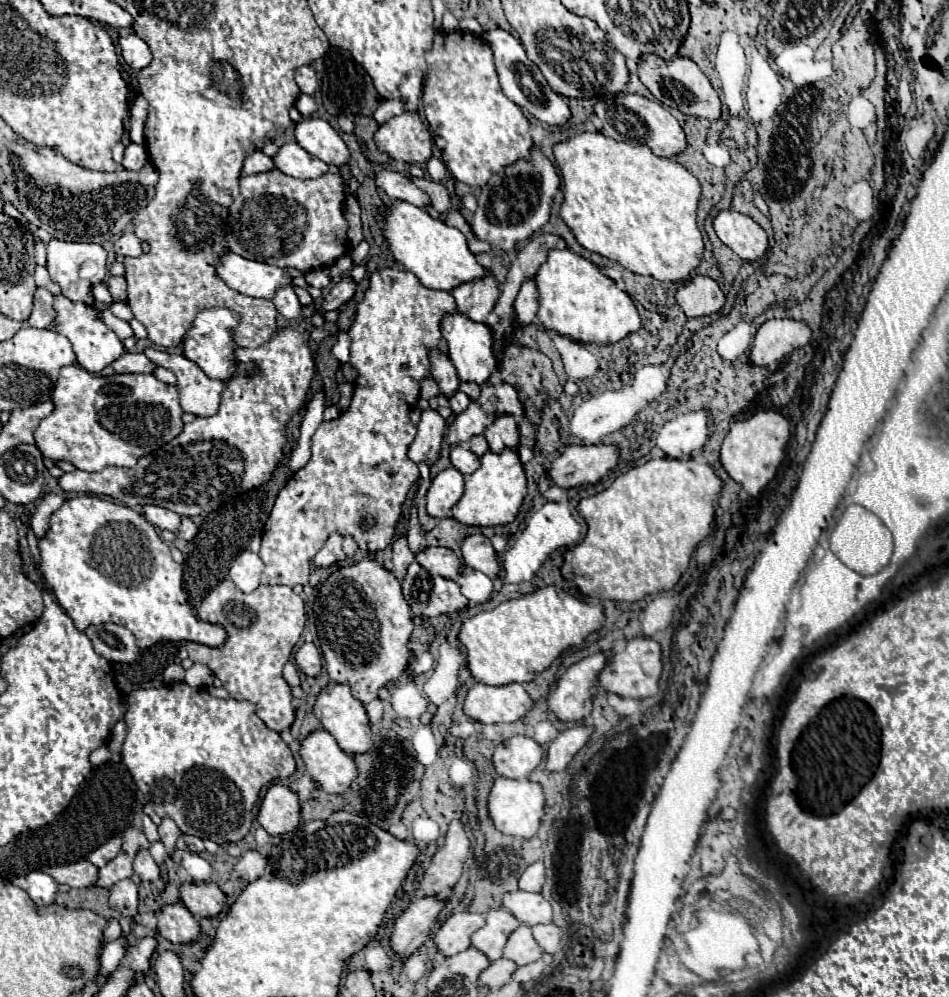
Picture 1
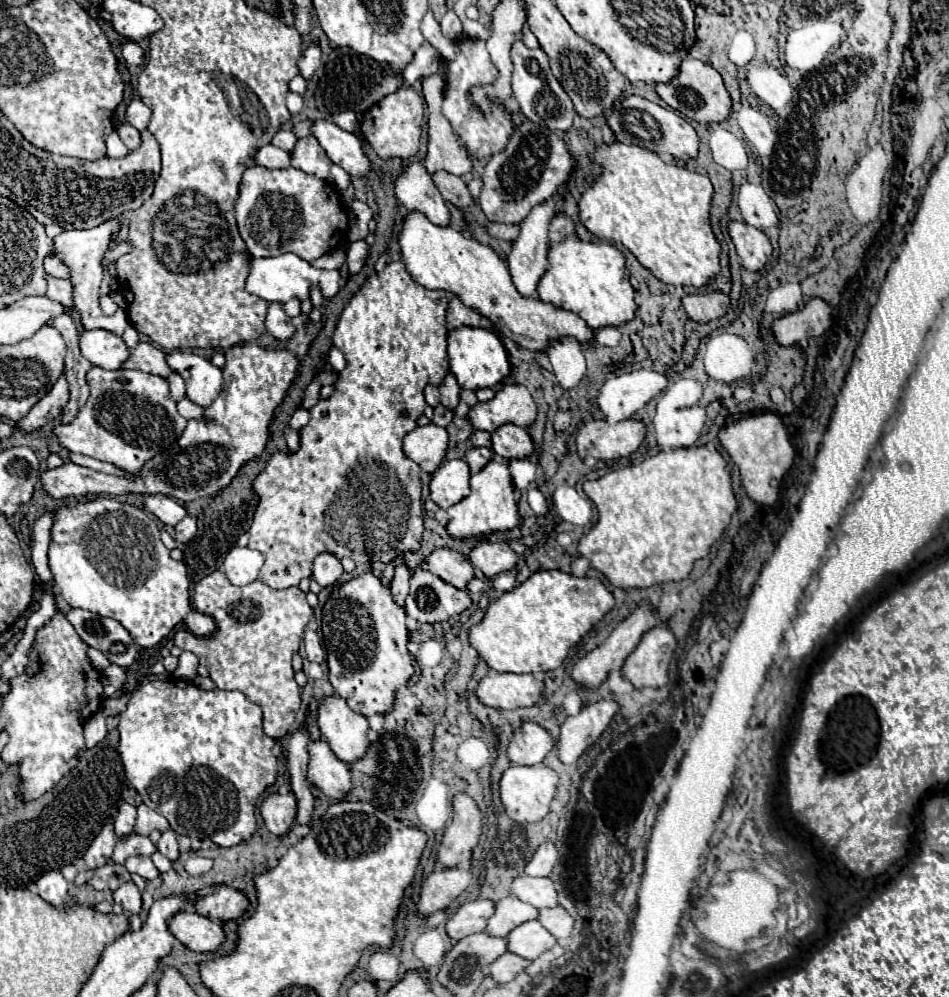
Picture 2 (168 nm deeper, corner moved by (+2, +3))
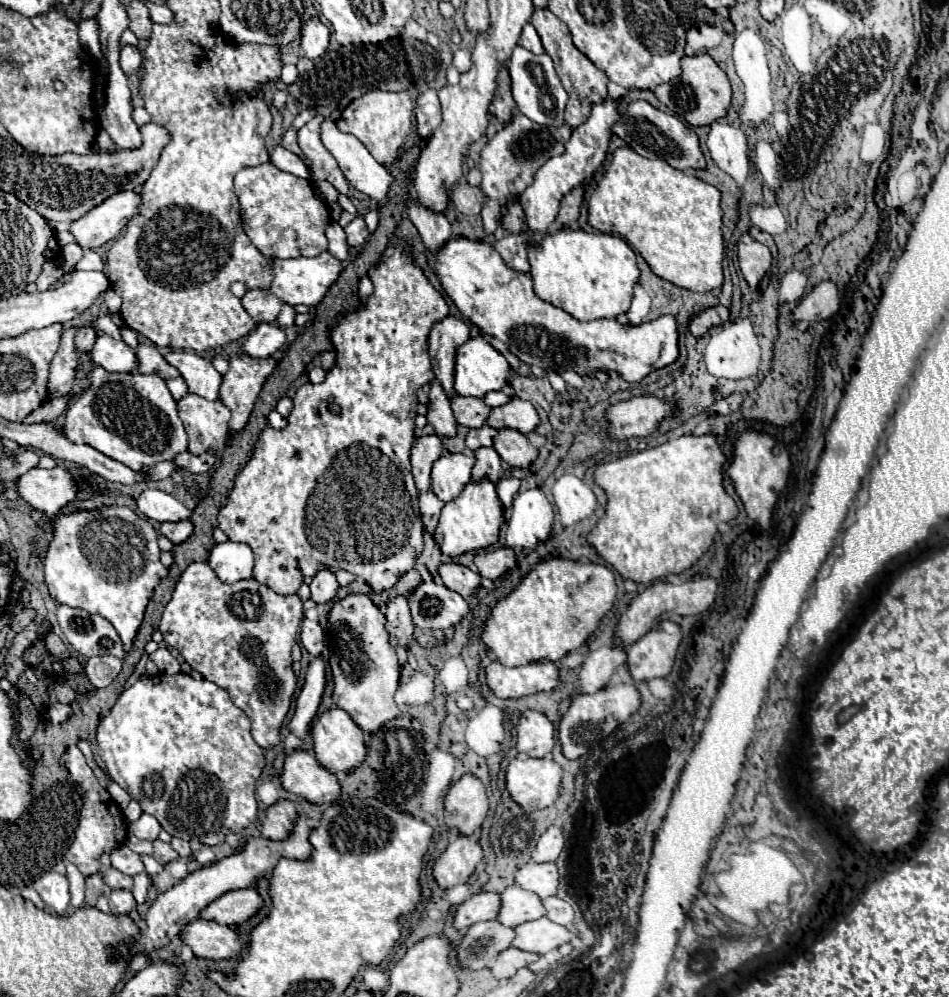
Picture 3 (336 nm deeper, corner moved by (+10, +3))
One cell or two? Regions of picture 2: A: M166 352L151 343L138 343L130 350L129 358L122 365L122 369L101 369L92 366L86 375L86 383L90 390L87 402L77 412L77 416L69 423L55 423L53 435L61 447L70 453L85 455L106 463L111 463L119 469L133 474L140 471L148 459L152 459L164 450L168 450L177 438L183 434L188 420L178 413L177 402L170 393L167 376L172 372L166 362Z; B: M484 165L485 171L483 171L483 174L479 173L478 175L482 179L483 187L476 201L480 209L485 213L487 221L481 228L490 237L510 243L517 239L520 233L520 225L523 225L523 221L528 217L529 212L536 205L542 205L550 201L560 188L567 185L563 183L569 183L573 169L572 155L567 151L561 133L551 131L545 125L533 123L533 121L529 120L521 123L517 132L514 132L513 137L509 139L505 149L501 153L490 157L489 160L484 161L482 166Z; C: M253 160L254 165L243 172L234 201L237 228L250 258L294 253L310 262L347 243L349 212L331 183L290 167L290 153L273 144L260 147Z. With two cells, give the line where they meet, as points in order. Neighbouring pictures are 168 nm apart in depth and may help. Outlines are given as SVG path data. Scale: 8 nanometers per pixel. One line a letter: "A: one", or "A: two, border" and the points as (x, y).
A: two, border (122, 368), (135, 368), (166, 378)
B: two, border (487, 222), (494, 221), (508, 225), (519, 225)
C: two, border (254, 165), (259, 164), (267, 168), (285, 168), (289, 166)

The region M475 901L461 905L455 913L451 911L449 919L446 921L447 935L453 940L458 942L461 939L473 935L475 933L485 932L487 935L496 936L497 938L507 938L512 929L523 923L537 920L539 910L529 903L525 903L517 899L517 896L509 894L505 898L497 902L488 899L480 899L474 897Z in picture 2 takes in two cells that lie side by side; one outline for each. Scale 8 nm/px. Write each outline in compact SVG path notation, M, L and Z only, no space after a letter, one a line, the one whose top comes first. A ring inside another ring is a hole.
M509 894L495 902L495 913L489 918L484 932L497 938L507 938L512 929L523 923L537 920L539 910Z
M476 896L474 900L461 905L455 913L451 911L446 921L446 929L447 935L453 942L458 942L475 933L484 932L489 918L494 915L495 902Z

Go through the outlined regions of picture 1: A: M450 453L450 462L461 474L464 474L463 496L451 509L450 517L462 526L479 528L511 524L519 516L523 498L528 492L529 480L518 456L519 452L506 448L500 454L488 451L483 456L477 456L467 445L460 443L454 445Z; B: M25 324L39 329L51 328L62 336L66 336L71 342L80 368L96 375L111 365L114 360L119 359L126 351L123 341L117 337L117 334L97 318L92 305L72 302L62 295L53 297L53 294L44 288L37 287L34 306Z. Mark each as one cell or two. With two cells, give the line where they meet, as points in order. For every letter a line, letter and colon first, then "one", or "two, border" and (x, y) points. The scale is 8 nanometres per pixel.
A: two, border (480, 456), (478, 468), (464, 476)
B: two, border (54, 297), (55, 317), (51, 328)

